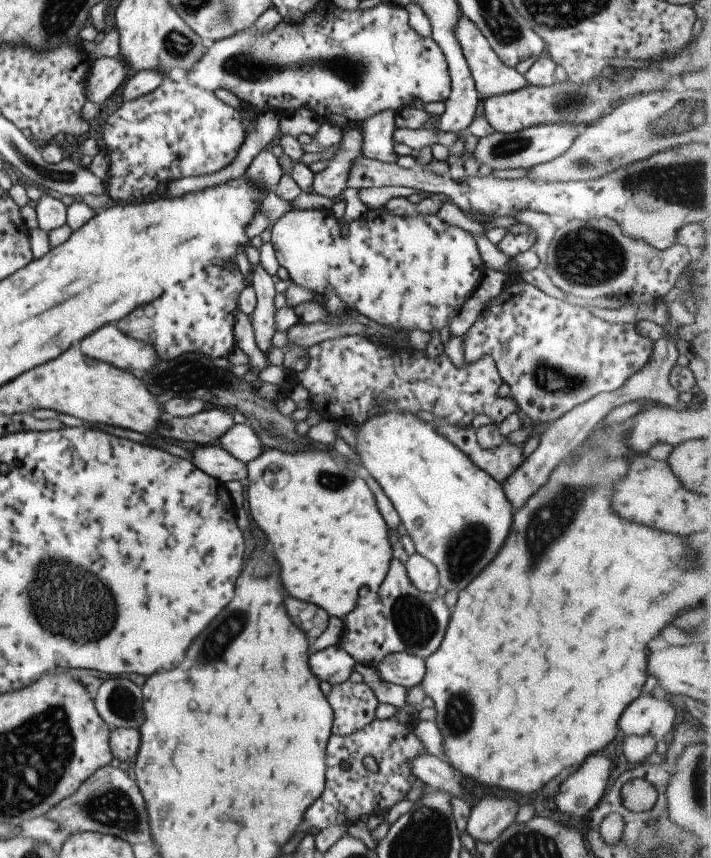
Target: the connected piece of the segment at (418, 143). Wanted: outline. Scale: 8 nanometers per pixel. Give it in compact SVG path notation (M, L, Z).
M429 126L419 127L418 129L408 129L395 127L392 132L392 140L405 146L409 146L412 151L419 151L423 146L441 144L447 148L459 138L458 131L442 131Z

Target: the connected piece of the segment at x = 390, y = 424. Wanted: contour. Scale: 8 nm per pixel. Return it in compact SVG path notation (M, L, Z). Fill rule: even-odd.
M379 405L355 426L359 462L381 486L399 514L401 532L409 536L415 552L437 569L438 583L443 590L463 590L465 584L495 556L511 526L512 508L503 496L501 486L489 473L479 470L460 448L455 448L449 439L439 435L431 424L421 421L412 412Z

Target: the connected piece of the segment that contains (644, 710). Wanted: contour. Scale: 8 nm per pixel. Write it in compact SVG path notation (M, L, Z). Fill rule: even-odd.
M639 696L621 714L619 730L626 736L652 736L660 741L669 732L675 711L666 696Z

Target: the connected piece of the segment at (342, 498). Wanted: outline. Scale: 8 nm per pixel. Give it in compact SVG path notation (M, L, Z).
M262 445L261 448L261 452L246 463L245 494L249 514L263 530L281 564L281 582L285 590L297 600L317 604L329 617L341 619L355 608L361 586L367 586L373 594L378 592L392 559L387 528L377 512L373 494L361 478L351 474L353 466L335 462L327 451L281 452Z

